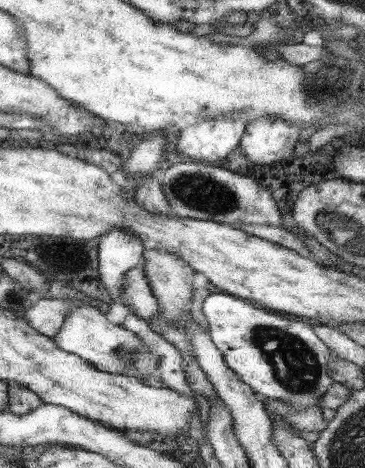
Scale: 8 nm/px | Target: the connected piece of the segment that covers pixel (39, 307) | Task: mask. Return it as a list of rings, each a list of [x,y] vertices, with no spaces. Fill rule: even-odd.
[[[35,298],[35,303],[25,309],[25,319],[34,330],[54,339],[71,309],[73,300],[67,298]]]

